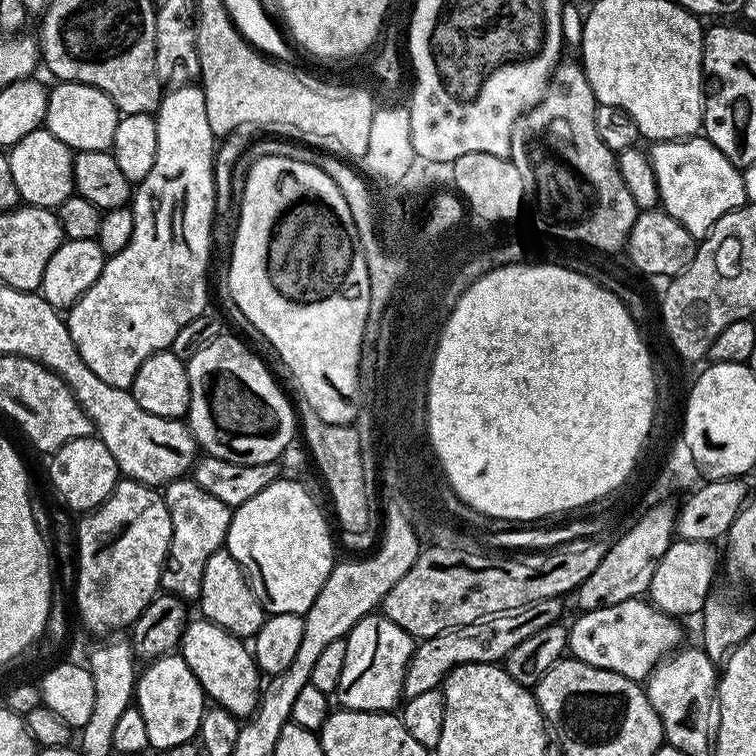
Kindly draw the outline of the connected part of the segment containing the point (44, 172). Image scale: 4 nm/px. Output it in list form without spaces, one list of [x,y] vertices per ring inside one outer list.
[[[43,126],[26,134],[22,142],[12,145],[8,152],[10,174],[14,174],[14,186],[18,186],[21,201],[33,208],[53,210],[66,202],[66,198],[74,192],[73,159],[73,149],[68,148],[66,142],[54,138],[54,134],[50,134]]]

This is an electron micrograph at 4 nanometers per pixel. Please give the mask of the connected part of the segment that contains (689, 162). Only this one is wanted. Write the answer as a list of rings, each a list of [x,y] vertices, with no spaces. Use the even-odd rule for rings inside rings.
[[[697,134],[687,140],[668,142],[663,145],[664,152],[668,156],[684,156],[681,162],[681,172],[676,172],[672,180],[668,176],[661,175],[660,203],[663,211],[670,213],[676,221],[694,238],[703,238],[711,230],[720,215],[734,211],[745,205],[744,177],[741,169],[718,150],[703,135]]]

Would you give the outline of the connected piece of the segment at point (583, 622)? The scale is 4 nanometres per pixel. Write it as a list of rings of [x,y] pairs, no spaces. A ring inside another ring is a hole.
[[[644,598],[607,604],[589,612],[580,612],[577,620],[568,628],[568,652],[571,659],[581,660],[590,666],[598,666],[602,670],[610,670],[614,674],[622,674],[626,678],[637,682],[647,681],[648,676],[665,656],[677,651],[681,647],[680,624],[675,616],[667,616]]]

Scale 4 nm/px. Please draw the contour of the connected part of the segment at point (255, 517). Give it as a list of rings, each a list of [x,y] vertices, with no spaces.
[[[296,478],[275,480],[266,490],[254,494],[250,502],[234,509],[226,547],[248,577],[250,590],[265,613],[303,616],[314,606],[318,590],[330,578],[332,532],[316,500]]]

